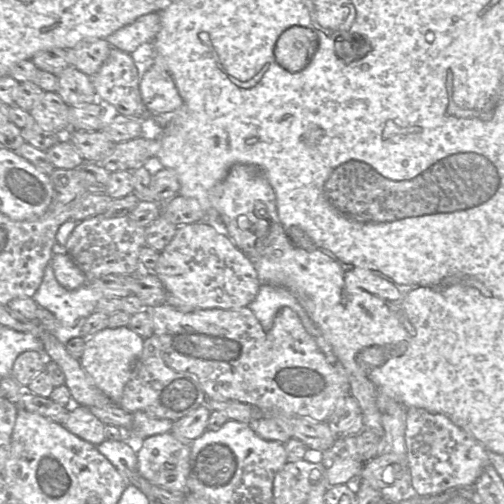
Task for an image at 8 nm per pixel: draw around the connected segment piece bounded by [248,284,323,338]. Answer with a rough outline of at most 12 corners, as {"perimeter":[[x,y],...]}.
{"perimeter":[[262,284],[248,305],[265,331],[278,311],[294,310],[313,337],[320,329],[287,289]]}

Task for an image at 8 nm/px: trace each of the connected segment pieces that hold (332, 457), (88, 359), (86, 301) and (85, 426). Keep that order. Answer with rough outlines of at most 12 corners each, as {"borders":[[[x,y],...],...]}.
{"borders":[[[355,436],[335,441],[321,453],[330,486],[360,476]],[[128,327],[85,340],[80,363],[119,403],[144,340]],[[49,262],[32,299],[52,312],[51,332],[66,344],[103,294],[84,285],[67,290]],[[65,406],[62,425],[95,446],[106,440],[105,424],[89,408]]]}

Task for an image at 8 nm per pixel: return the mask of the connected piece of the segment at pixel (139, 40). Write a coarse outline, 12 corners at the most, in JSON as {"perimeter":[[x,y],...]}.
{"perimeter":[[158,13],[135,19],[106,37],[112,47],[131,54],[153,43]]}

